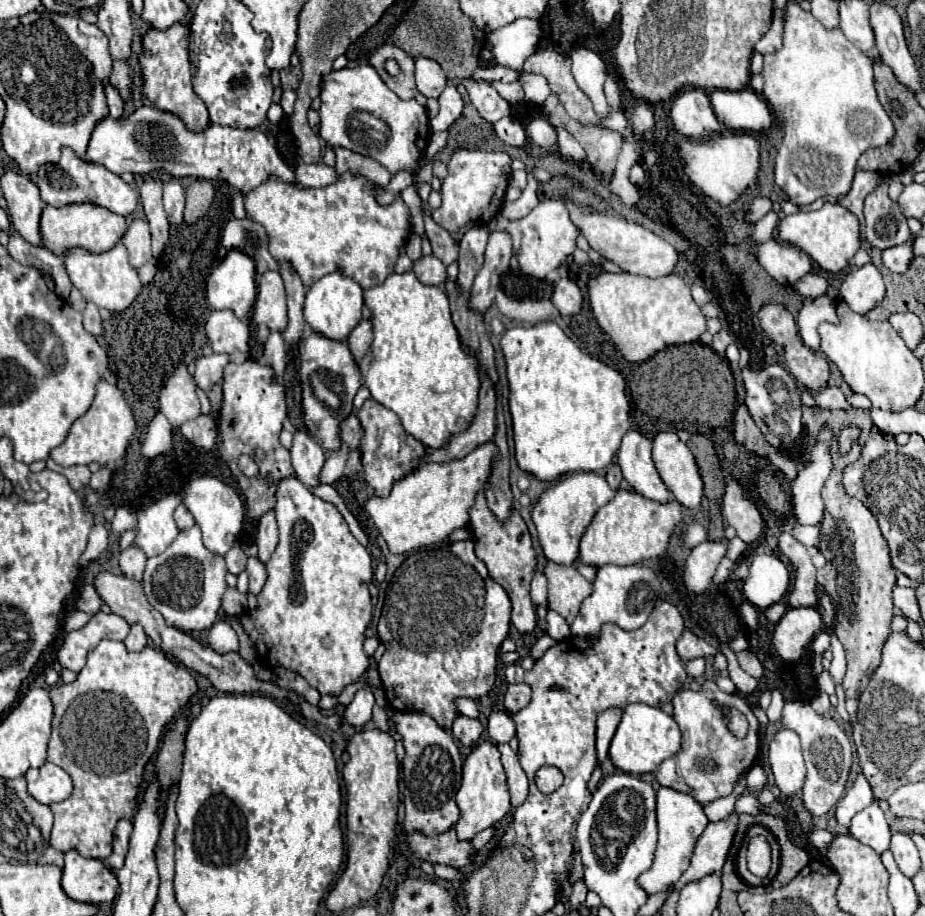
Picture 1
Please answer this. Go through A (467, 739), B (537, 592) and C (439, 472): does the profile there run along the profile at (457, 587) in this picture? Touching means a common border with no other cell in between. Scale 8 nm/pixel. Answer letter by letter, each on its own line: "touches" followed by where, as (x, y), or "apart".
A: touches (453, 721)
B: apart
C: touches (428, 546)

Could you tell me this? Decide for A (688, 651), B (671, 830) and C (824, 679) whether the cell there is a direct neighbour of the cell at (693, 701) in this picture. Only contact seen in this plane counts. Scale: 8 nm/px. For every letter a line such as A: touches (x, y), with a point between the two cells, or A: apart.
A: apart
B: touches (684, 793)
C: apart

